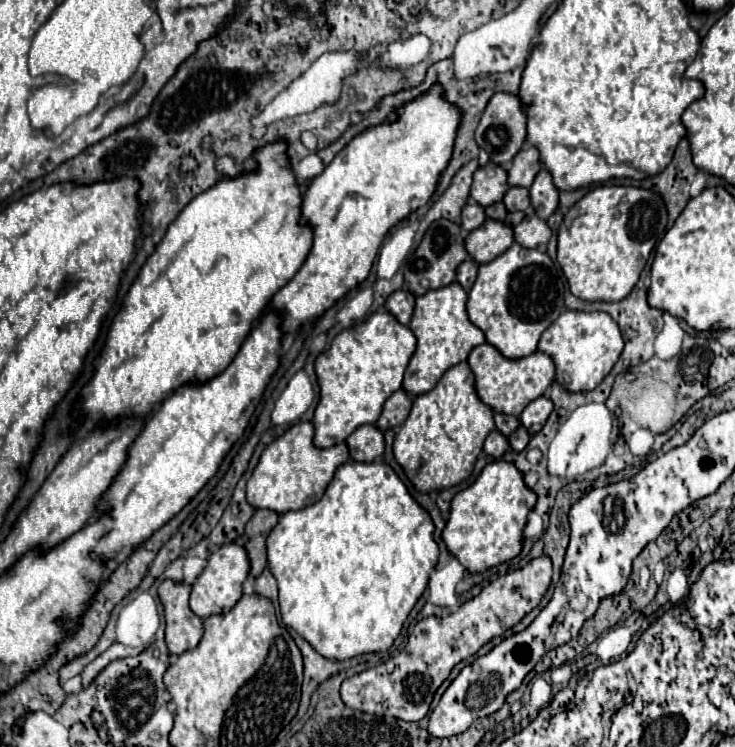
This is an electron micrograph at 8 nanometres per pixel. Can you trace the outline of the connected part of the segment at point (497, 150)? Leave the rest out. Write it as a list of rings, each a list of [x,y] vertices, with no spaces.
[[[494,94],[482,114],[482,120],[476,128],[476,144],[488,152],[490,160],[498,166],[506,166],[514,158],[514,154],[522,148],[526,140],[526,116],[522,112],[522,102],[512,94]]]

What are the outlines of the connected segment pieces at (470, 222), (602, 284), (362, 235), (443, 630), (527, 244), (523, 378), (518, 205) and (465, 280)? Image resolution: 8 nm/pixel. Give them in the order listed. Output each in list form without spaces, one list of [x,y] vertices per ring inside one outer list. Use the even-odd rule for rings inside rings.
[[[468,202],[468,204],[462,208],[462,222],[460,222],[460,226],[462,226],[466,232],[476,230],[484,220],[486,220],[484,208],[478,206],[476,202]]]
[[[598,186],[580,198],[566,214],[558,230],[558,264],[568,280],[570,292],[588,302],[618,302],[630,294],[634,282],[638,282],[640,272],[644,270],[654,246],[666,234],[666,206],[662,196],[652,190],[634,188],[634,186]]]
[[[434,84],[426,94],[396,108],[396,120],[370,126],[358,136],[354,136],[334,156],[334,160],[324,168],[324,172],[312,178],[310,186],[304,192],[302,204],[304,222],[312,224],[314,228],[312,250],[302,268],[296,272],[296,276],[282,290],[278,290],[270,302],[270,310],[278,310],[278,314],[282,314],[284,332],[290,332],[292,328],[306,324],[308,320],[322,316],[346,292],[366,280],[376,260],[378,248],[390,228],[396,226],[400,220],[408,218],[408,214],[416,208],[424,206],[434,194],[440,174],[452,158],[460,118],[460,108],[444,98],[444,88],[440,84]]]
[[[540,556],[540,558],[530,560],[526,566],[492,580],[476,598],[464,602],[454,614],[450,614],[446,618],[428,616],[428,618],[416,622],[416,626],[414,626],[414,630],[412,630],[412,634],[408,638],[408,644],[404,646],[404,650],[398,656],[394,656],[394,658],[386,660],[384,664],[374,666],[374,668],[366,670],[366,672],[360,672],[360,674],[356,674],[356,676],[352,676],[352,678],[342,682],[342,688],[340,688],[342,702],[348,708],[362,710],[362,712],[368,712],[368,714],[394,716],[394,718],[408,720],[408,722],[422,720],[426,716],[428,708],[430,708],[434,692],[448,678],[450,670],[458,662],[462,662],[464,658],[476,654],[488,640],[492,640],[496,636],[502,636],[504,630],[508,630],[514,624],[518,624],[532,608],[536,608],[538,602],[542,600],[542,596],[546,594],[546,590],[550,586],[550,580],[552,580],[552,562],[550,562],[548,556]]]
[[[534,210],[526,212],[526,218],[512,228],[514,242],[518,242],[524,248],[542,248],[550,240],[550,228],[544,220],[540,220]]]
[[[480,344],[468,356],[468,366],[474,374],[474,388],[478,398],[494,412],[520,416],[528,402],[540,398],[544,390],[554,382],[554,362],[542,352],[534,352],[526,358],[508,360],[494,346]]]
[[[508,188],[504,200],[506,204],[506,210],[508,212],[516,212],[516,210],[528,210],[530,208],[530,198],[528,198],[528,190],[526,188]]]
[[[468,258],[466,262],[462,262],[462,266],[458,266],[458,272],[456,272],[456,282],[468,292],[470,286],[474,284],[474,278],[476,278],[476,270],[478,266]]]

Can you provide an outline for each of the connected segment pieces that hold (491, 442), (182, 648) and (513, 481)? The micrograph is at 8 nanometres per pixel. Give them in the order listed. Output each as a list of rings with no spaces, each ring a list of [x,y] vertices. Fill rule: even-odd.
[[[492,430],[484,442],[484,452],[492,458],[502,458],[502,454],[508,450],[508,440],[498,430]]]
[[[164,580],[158,588],[166,618],[166,646],[172,656],[192,650],[202,638],[202,620],[188,606],[190,586]]]
[[[496,460],[488,464],[472,486],[452,498],[450,518],[442,530],[448,552],[472,574],[512,560],[522,550],[526,516],[536,504],[536,494],[526,488],[523,474],[513,463]]]

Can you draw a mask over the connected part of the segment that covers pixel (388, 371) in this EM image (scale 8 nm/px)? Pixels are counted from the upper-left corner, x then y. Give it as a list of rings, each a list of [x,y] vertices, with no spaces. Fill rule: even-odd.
[[[374,312],[366,320],[342,330],[316,362],[320,400],[314,410],[314,446],[330,448],[344,442],[358,426],[374,424],[390,394],[402,388],[404,370],[416,350],[416,338],[388,312]]]

